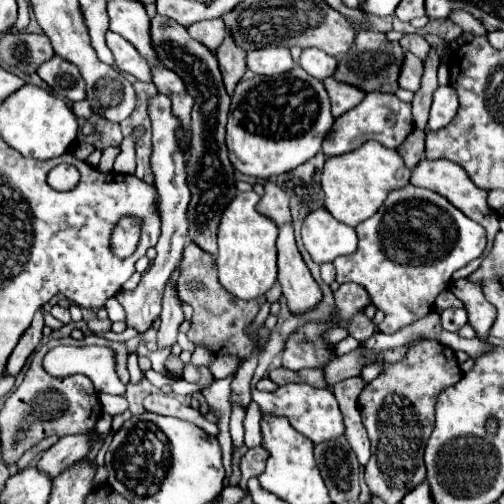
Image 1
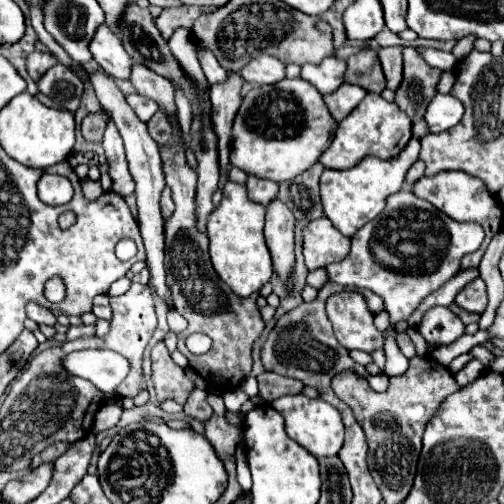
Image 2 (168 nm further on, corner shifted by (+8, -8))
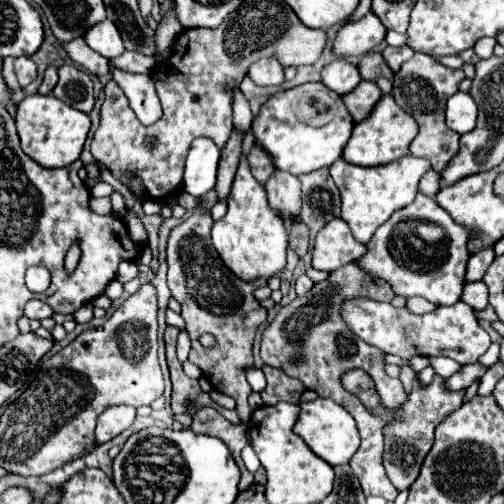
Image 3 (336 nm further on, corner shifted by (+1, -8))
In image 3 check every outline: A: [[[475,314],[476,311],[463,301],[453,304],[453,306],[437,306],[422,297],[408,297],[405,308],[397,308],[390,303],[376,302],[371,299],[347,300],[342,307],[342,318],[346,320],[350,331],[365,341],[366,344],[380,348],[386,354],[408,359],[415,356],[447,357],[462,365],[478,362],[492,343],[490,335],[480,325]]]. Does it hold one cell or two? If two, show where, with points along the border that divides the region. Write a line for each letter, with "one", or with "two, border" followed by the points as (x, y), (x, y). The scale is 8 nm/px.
A: two, border (437, 307), (419, 314), (404, 309)

